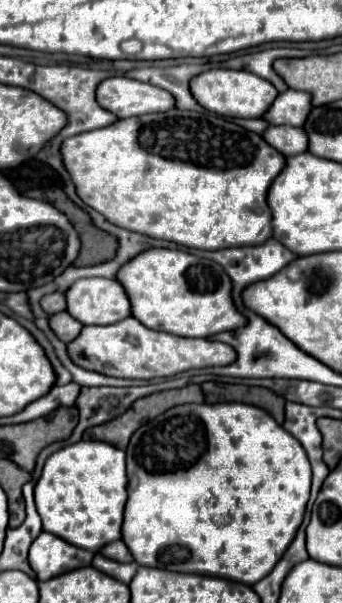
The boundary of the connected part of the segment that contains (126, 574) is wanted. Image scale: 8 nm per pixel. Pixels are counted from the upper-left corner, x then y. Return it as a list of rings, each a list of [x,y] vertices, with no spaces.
[[[97,553],[95,559],[93,559],[93,567],[103,571],[103,573],[107,573],[109,577],[113,577],[113,579],[117,579],[121,583],[129,583],[133,579],[133,575],[135,575],[139,565],[135,561],[133,563],[117,563],[117,561],[105,559],[103,555]]]

